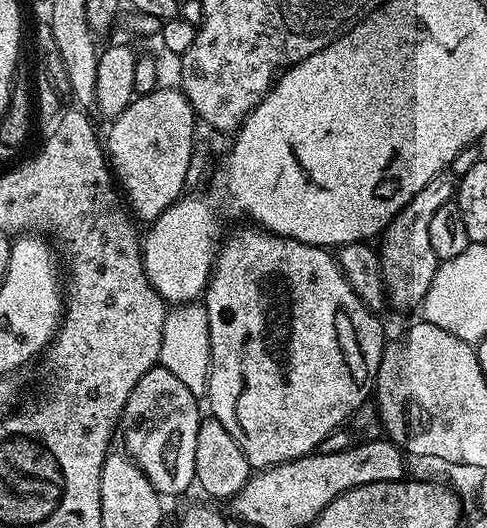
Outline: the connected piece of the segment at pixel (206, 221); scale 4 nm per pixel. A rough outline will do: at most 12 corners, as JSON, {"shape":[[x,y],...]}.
{"shape":[[184,193],[146,227],[143,263],[168,304],[204,297],[219,222]]}

